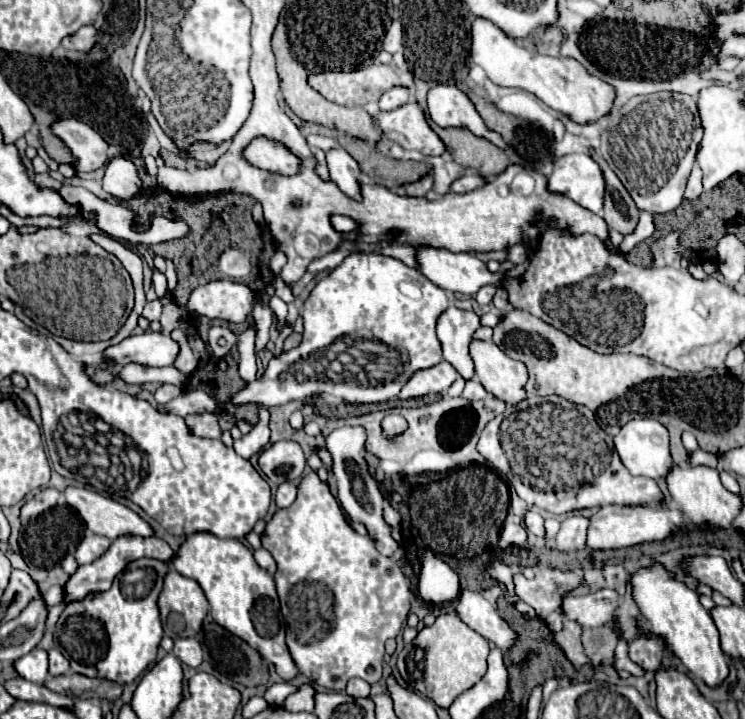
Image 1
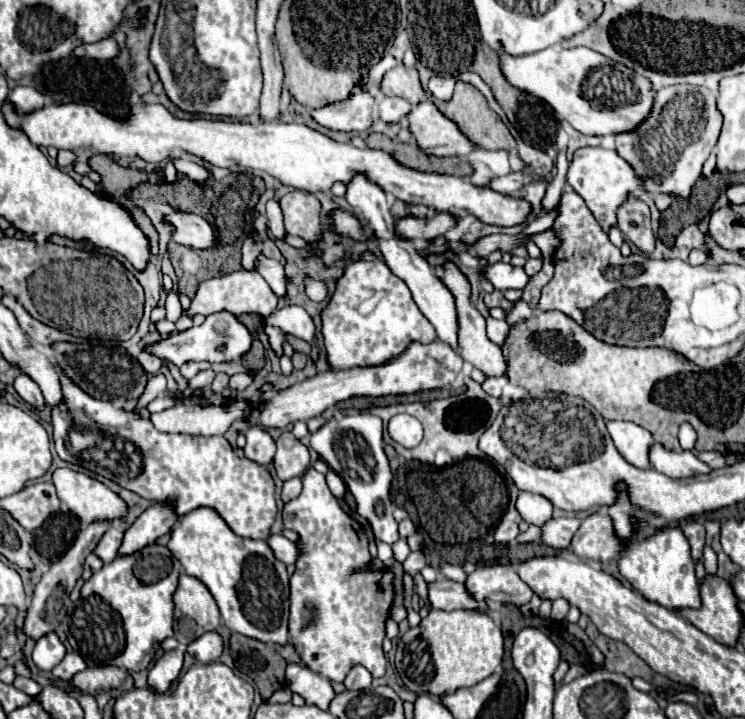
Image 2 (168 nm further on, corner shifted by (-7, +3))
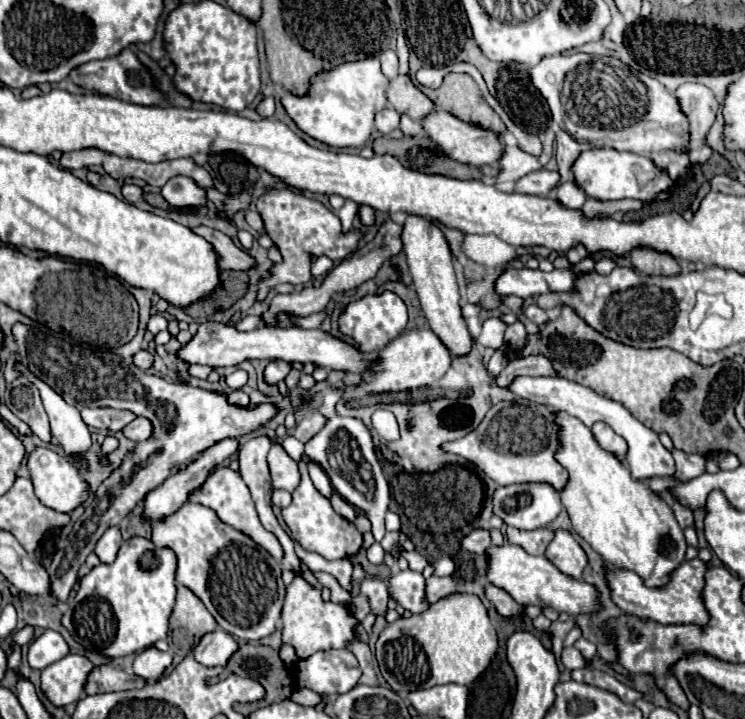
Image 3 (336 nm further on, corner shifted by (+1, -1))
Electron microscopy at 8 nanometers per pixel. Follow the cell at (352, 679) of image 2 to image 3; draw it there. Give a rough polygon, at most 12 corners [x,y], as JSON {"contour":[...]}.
{"contour":[[350,649],[298,659],[298,685],[346,693],[362,675]]}

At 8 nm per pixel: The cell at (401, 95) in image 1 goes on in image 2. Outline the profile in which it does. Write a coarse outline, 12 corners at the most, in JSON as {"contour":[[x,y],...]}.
{"contour":[[384,97],[380,117],[398,123],[412,109],[406,99]]}

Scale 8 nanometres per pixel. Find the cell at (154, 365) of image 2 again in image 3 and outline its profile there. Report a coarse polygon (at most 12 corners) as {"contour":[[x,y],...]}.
{"contour":[[138,351],[136,367],[148,371],[154,363],[152,353]]}

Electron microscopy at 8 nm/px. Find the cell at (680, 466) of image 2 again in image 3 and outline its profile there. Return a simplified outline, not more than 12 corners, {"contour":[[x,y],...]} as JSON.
{"contour":[[516,377],[522,399],[608,423],[634,479],[668,477],[674,459],[622,403],[554,377]]}

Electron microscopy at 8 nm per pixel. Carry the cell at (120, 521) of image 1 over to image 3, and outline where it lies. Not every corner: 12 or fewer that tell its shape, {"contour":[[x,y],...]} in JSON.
{"contour":[[52,449],[28,453],[34,493],[46,507],[74,511],[88,485]]}

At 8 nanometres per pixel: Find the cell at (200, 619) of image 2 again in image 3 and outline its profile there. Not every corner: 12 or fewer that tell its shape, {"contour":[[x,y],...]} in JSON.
{"contour":[[178,585],[168,643],[190,655],[218,627],[202,601]]}

